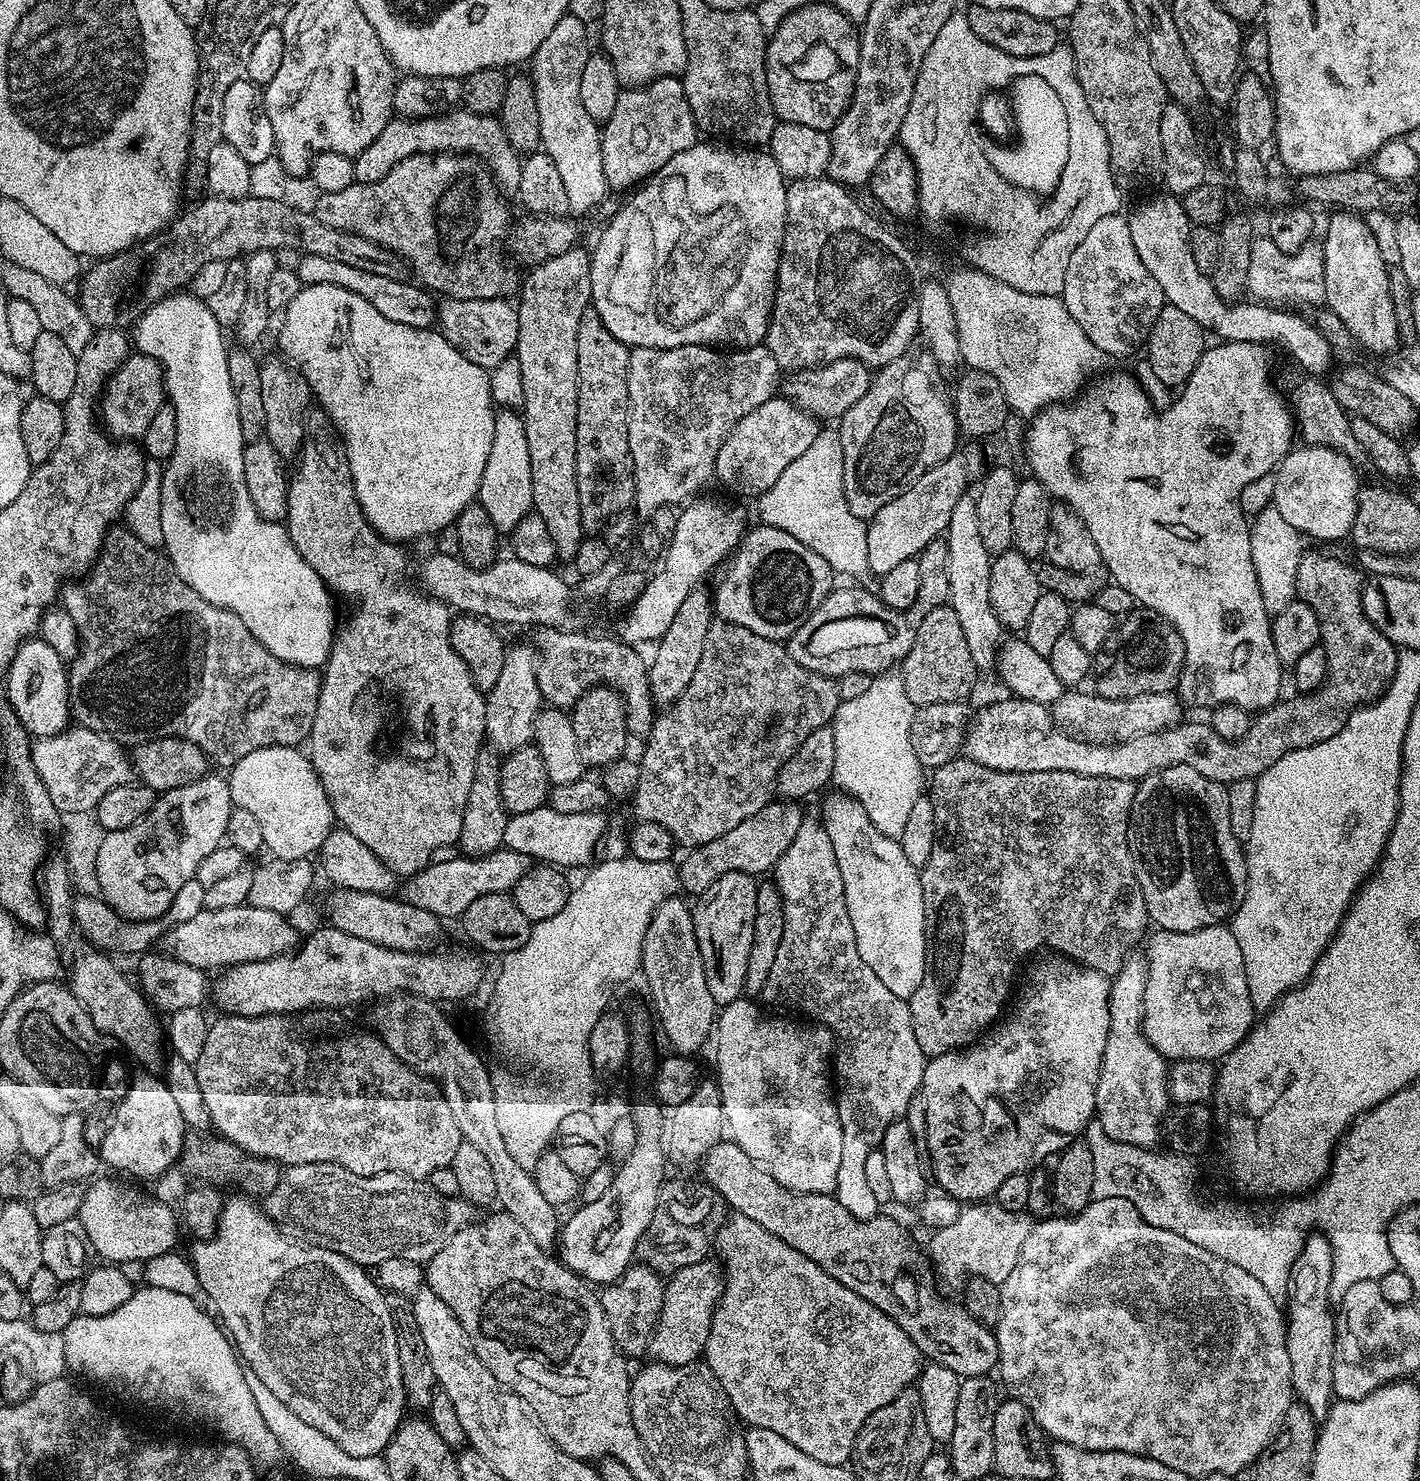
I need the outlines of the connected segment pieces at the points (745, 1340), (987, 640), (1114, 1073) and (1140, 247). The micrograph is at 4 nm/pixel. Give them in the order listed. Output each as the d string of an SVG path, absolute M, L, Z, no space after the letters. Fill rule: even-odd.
M739 1214L729 1215L720 1228L719 1234L714 1237L714 1248L717 1253L720 1251L718 1259L724 1269L724 1293L720 1296L720 1301L716 1303L714 1322L710 1322L710 1338L706 1338L702 1360L710 1366L710 1370L714 1370L714 1378L722 1382L722 1390L726 1390L733 1412L745 1425L765 1428L774 1434L782 1434L786 1442L794 1442L794 1446L798 1446L802 1454L810 1454L810 1458L818 1458L818 1462L847 1465L853 1459L856 1439L866 1418L870 1418L874 1410L882 1410L882 1406L894 1402L894 1398L898 1398L900 1391L909 1387L919 1377L922 1357L914 1346L914 1342L910 1342L906 1330L902 1330L891 1316L882 1314L878 1306L870 1306L866 1298L854 1294L854 1290L846 1290L846 1286L842 1286L842 1282L826 1274L822 1266L810 1262L806 1254L798 1254L794 1246L786 1246L782 1238L770 1234L770 1230L758 1226L758 1222L750 1218Z
M965 494L954 506L950 513L946 539L950 550L950 607L954 614L958 614L962 634L966 634L966 646L970 646L970 658L974 658L977 669L995 669L996 657L1000 654L1006 629L1000 625L1000 619L994 614L994 606L990 606L992 556L982 543L982 537L978 535L978 506L975 495Z
M1129 955L1120 971L1111 977L1110 1034L1098 1074L1096 1114L1098 1126L1111 1140L1155 1149L1162 1140L1162 1125L1170 1111L1169 1061L1144 1037L1144 994L1148 962L1143 955Z
M1161 193L1152 198L1150 198L1151 196L1145 197L1146 200L1140 203L1133 212L1129 213L1128 225L1130 226L1134 246L1137 249L1138 258L1145 263L1146 270L1150 271L1158 286L1162 287L1165 301L1176 306L1178 310L1185 311L1190 318L1198 322L1200 328L1209 333L1214 332L1217 335L1216 338L1225 343L1234 341L1263 344L1271 347L1278 346L1292 356L1293 360L1303 369L1303 373L1317 378L1327 377L1334 366L1334 363L1332 364L1334 350L1315 323L1312 323L1309 319L1306 321L1292 313L1295 311L1267 305L1263 302L1251 302L1252 304L1238 302L1233 304L1224 300L1214 290L1211 277L1207 273L1198 270L1198 266L1195 265L1190 249L1190 234L1194 226L1185 212L1183 201L1172 193Z

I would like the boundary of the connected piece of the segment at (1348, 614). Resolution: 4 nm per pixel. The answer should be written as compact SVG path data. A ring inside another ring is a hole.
M1312 551L1302 558L1298 566L1296 595L1302 602L1306 602L1306 606L1314 610L1314 614L1318 614L1320 644L1326 650L1328 676L1318 690L1293 695L1293 700L1281 699L1271 708L1265 708L1253 719L1250 730L1246 730L1246 734L1240 740L1222 738L1208 722L1204 724L1181 722L1172 728L1158 730L1154 734L1142 734L1138 738L1123 740L1120 744L1090 744L1087 740L1079 740L1077 736L1071 736L1069 732L1063 732L1061 728L1057 728L1052 721L1049 705L1007 698L1008 700L1000 700L997 704L982 709L977 716L975 713L964 737L963 755L982 766L990 766L990 770L1003 772L1062 770L1090 778L1122 778L1139 782L1150 773L1163 768L1190 766L1190 770L1198 770L1198 774L1210 778L1210 782L1218 782L1225 786L1239 780L1257 781L1260 775L1270 770L1270 766L1274 766L1274 762L1278 762L1278 758L1282 758L1287 752L1309 748L1334 738L1334 734L1344 729L1350 714L1357 708L1380 699L1387 692L1388 684L1394 678L1398 649L1395 644L1388 641L1386 634L1382 634L1368 621L1368 615L1364 612L1366 580L1361 569L1355 563L1352 564L1347 564L1336 556L1323 556L1320 552Z

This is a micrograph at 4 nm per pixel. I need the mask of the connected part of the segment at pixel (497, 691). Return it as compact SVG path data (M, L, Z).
M516 644L504 653L504 665L498 682L486 694L486 730L484 735L492 751L507 754L522 746L533 743L534 722L542 711L542 697L536 662L538 652L535 647L527 648L524 644Z

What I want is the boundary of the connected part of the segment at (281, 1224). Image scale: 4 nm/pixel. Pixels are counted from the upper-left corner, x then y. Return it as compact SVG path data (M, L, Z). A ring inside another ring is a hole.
M290 1164L283 1169L281 1181L263 1201L262 1207L276 1227L301 1244L334 1250L361 1266L375 1266L386 1258L410 1258L424 1264L466 1226L475 1224L478 1209L459 1196L438 1194L427 1179L415 1180L401 1172L383 1172L373 1176L354 1174L337 1164Z

